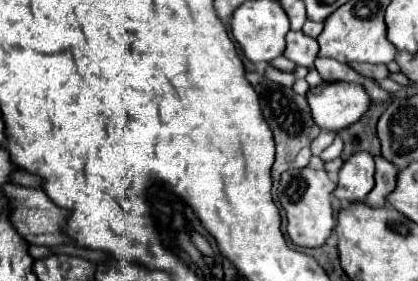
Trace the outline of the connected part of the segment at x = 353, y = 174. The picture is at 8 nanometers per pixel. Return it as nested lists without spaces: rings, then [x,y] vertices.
[[[357,152],[349,156],[339,170],[339,184],[335,188],[335,196],[341,202],[363,202],[365,196],[373,190],[375,180],[375,162],[369,152]]]

